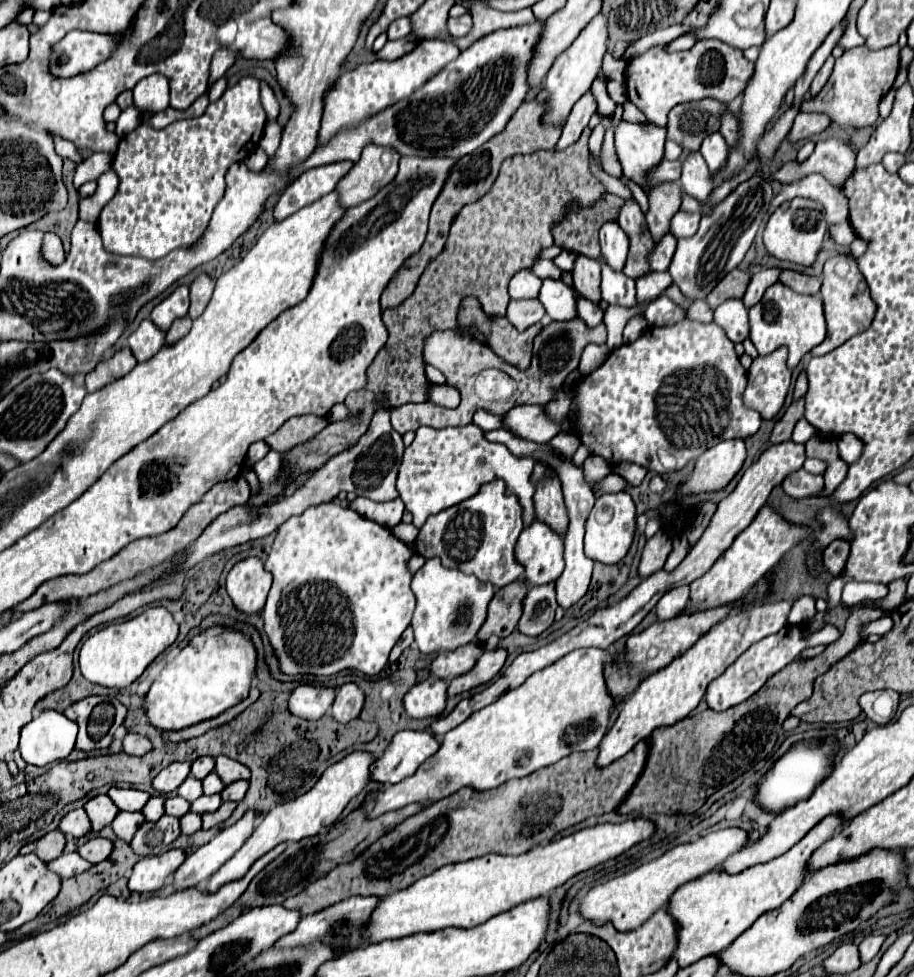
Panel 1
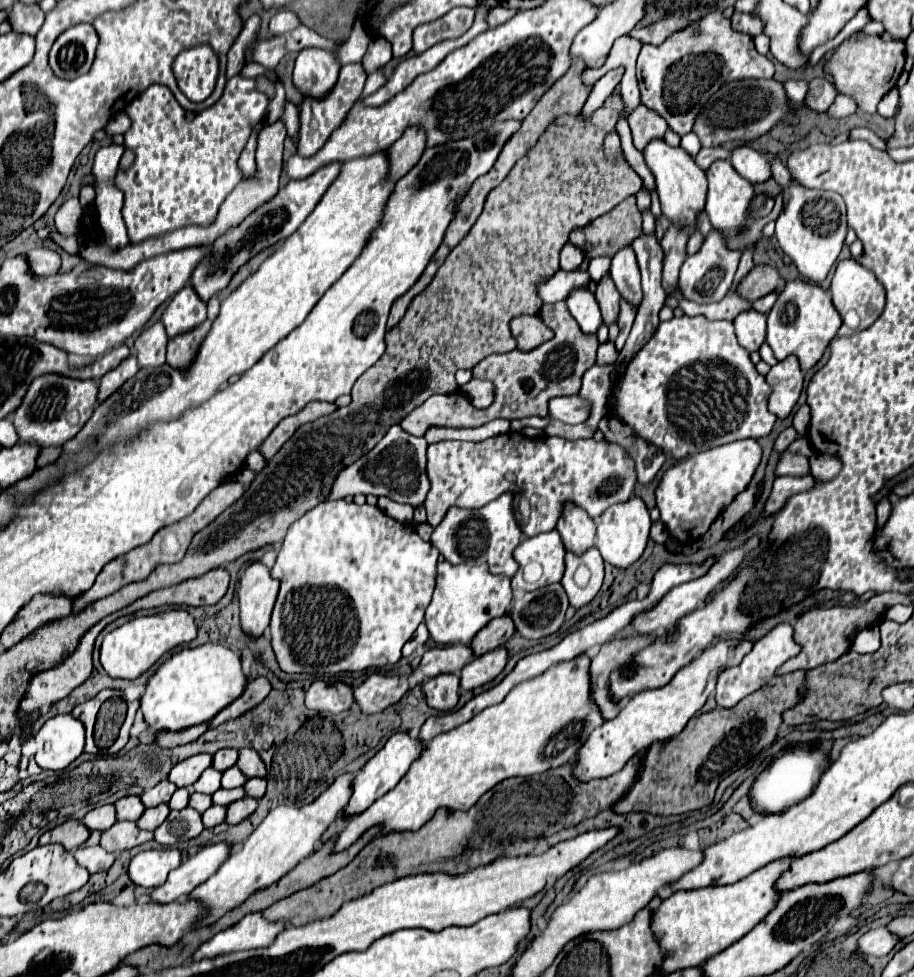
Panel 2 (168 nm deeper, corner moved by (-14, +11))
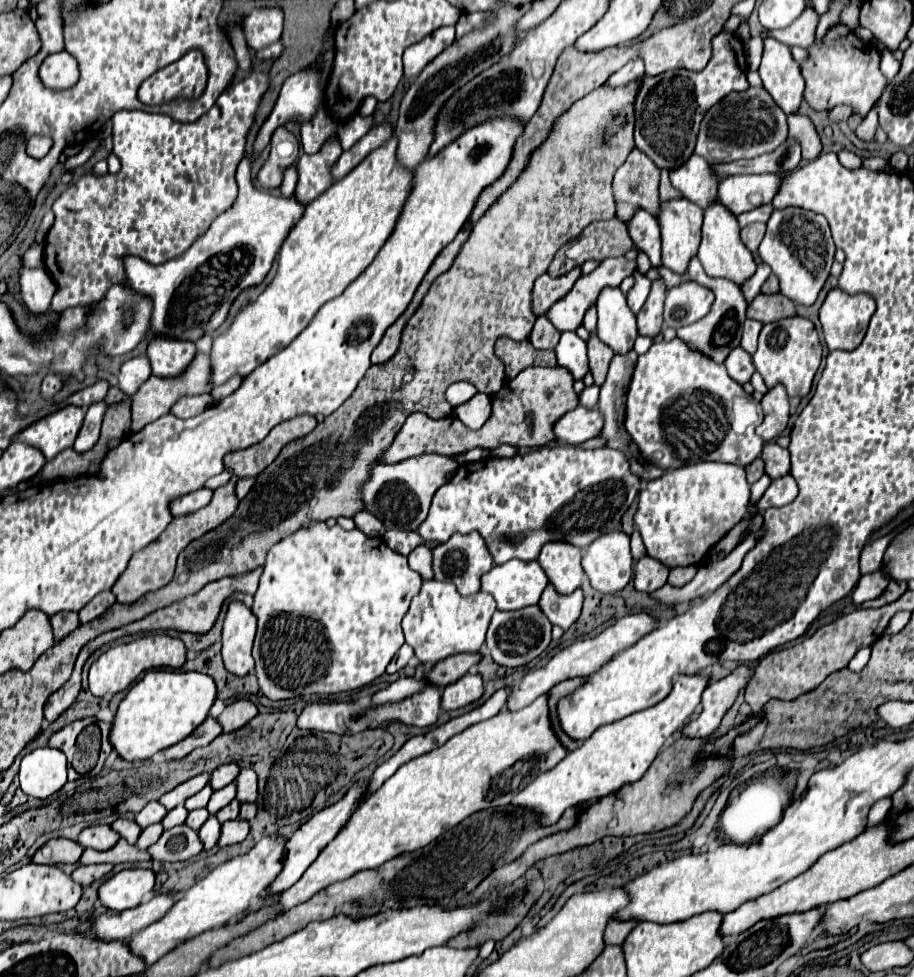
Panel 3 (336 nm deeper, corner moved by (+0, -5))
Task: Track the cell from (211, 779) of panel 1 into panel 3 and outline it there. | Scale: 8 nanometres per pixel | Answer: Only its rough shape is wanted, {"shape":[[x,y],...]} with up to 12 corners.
{"shape":[[235,784],[215,790],[209,804],[209,814],[227,806],[235,798]]}

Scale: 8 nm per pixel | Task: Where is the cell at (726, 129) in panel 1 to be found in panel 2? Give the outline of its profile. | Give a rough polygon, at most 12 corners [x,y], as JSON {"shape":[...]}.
{"shape":[[777,154],[783,190],[779,248],[821,284],[847,234],[835,192],[795,184]]}

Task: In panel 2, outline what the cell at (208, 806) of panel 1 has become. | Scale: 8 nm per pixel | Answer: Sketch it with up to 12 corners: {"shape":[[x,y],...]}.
{"shape":[[243,788],[217,790],[213,804],[233,804],[245,798]]}

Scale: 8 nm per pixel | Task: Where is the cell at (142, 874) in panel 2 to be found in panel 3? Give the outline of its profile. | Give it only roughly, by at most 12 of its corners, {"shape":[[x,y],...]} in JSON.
{"shape":[[121,870],[99,888],[103,906],[121,912],[155,888],[153,870]]}

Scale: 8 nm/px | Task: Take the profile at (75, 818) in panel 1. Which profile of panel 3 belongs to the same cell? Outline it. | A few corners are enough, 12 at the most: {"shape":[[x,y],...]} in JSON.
{"shape":[[105,824],[79,834],[83,848],[109,850],[119,834]]}

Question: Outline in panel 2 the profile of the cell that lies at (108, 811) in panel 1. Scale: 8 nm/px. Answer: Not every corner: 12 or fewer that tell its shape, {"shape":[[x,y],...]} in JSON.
{"shape":[[139,796],[115,802],[117,818],[137,822],[145,812]]}

